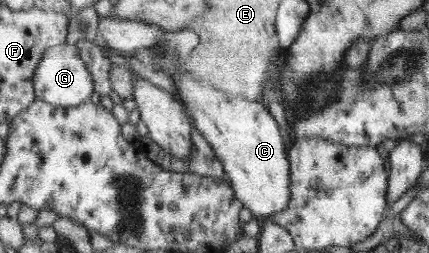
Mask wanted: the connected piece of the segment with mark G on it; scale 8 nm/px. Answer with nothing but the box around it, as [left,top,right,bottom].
[34,42,97,108]

